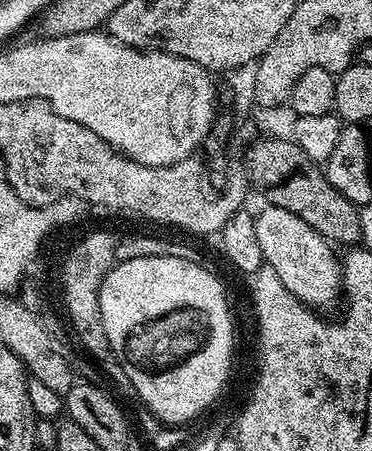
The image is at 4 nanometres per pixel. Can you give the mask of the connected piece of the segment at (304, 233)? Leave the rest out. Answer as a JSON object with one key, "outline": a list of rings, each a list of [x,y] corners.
{"outline":[[[273,206],[263,209],[254,220],[265,267],[276,270],[276,274],[280,274],[280,282],[284,282],[284,286],[288,286],[288,290],[292,290],[292,294],[296,294],[296,298],[310,308],[323,310],[343,299],[342,265],[339,253],[333,252],[335,249],[331,241],[312,230],[304,218],[296,218],[296,214],[288,210]]]}

